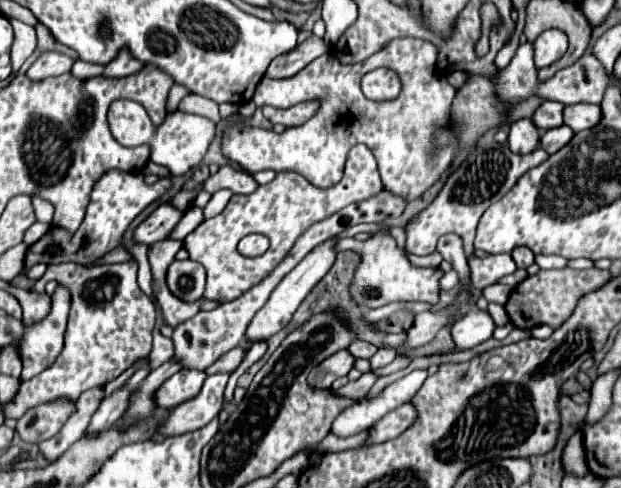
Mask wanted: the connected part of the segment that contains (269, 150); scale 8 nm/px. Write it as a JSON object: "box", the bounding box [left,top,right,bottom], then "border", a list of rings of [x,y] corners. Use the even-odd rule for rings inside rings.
{"box":[222,38,456,202],"border":[[[394,38],[380,52],[372,54],[370,58],[366,58],[364,62],[358,62],[358,64],[340,64],[334,54],[324,54],[290,78],[284,78],[284,80],[262,78],[262,82],[256,87],[252,98],[257,107],[269,105],[286,109],[295,104],[306,102],[306,100],[314,100],[314,98],[318,98],[324,104],[320,104],[320,110],[316,112],[316,116],[312,120],[308,120],[306,124],[302,124],[298,128],[288,128],[284,134],[264,132],[258,128],[240,130],[238,126],[234,126],[224,136],[222,152],[226,158],[238,162],[244,170],[248,170],[252,174],[258,170],[268,170],[268,168],[276,170],[276,172],[292,170],[292,172],[302,174],[308,182],[312,182],[320,188],[326,188],[326,186],[332,186],[332,184],[342,180],[346,154],[350,152],[350,148],[354,144],[366,144],[378,160],[382,186],[386,190],[390,190],[392,194],[406,198],[406,202],[412,202],[440,180],[440,176],[446,172],[446,168],[450,166],[450,162],[454,158],[452,144],[436,146],[436,132],[450,128],[450,108],[452,108],[452,100],[456,96],[456,88],[452,88],[452,84],[446,80],[446,76],[442,76],[436,70],[437,56],[438,50],[426,40]],[[380,66],[394,70],[402,80],[402,92],[392,102],[368,100],[368,98],[364,98],[364,94],[360,90],[360,78],[366,72],[380,68]]]}

